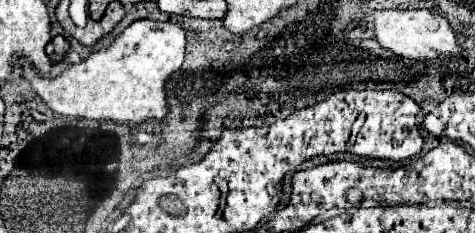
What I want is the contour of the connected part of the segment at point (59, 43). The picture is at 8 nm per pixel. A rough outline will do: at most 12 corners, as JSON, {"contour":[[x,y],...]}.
{"contour":[[56,35],[46,53],[52,61],[60,61],[68,51],[68,41]]}

